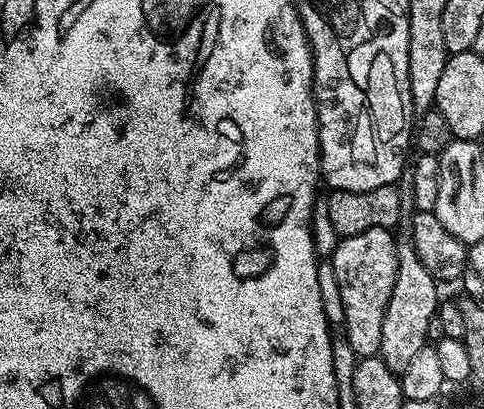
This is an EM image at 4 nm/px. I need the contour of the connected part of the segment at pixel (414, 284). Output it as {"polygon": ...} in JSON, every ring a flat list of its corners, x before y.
{"polygon":[[402,232,395,237,396,256,396,284,392,284,392,296,388,300,388,308,384,312,384,328,380,328,380,348,377,357,392,368,392,372,399,376,409,367,411,361,419,354,420,348,428,345,428,320,433,314,438,313,440,289,439,283,420,264,420,256,416,256,416,248,412,244,409,233]]}

